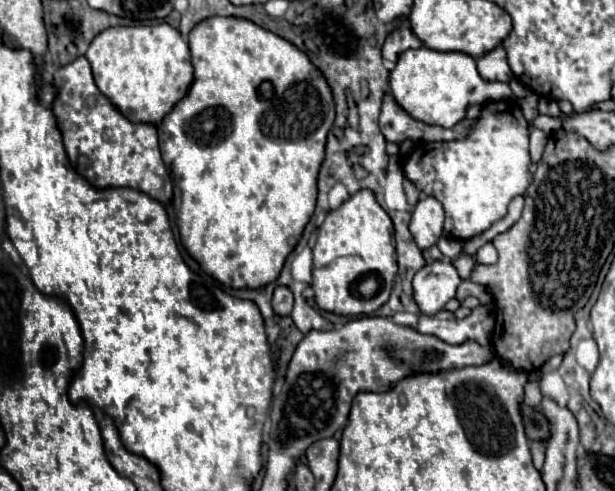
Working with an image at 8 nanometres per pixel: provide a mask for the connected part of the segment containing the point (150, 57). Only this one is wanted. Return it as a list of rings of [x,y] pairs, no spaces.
[[[120,26],[98,34],[86,58],[92,66],[98,90],[116,106],[130,122],[160,124],[162,118],[182,100],[192,84],[190,50],[184,38],[172,26]]]

